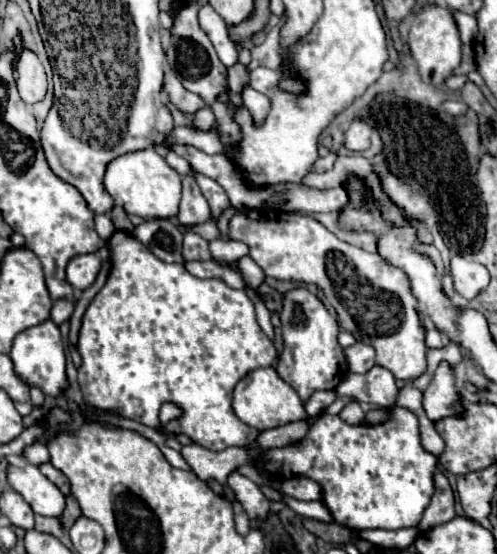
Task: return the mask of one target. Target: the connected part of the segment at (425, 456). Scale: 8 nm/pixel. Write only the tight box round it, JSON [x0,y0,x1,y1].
[259,407,438,531]

